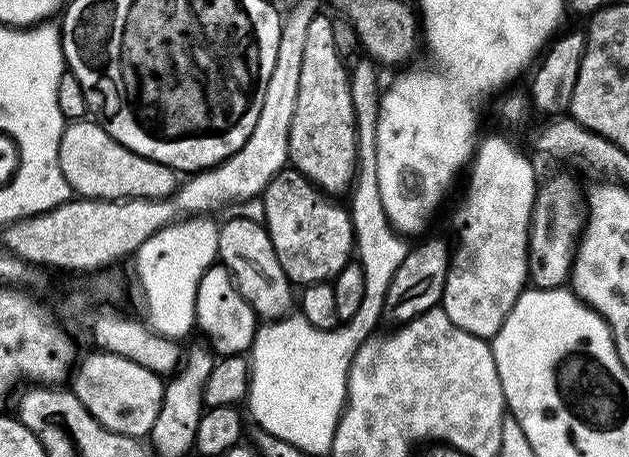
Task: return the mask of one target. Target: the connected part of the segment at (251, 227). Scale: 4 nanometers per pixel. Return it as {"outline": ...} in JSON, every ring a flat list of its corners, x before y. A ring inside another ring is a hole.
{"outline":[[232,216,228,220,228,223,219,227,219,261,236,281,238,292,242,292,246,304,254,308,257,319,279,320,285,317,294,306,294,286,289,282,286,272,282,272,282,264,278,264,276,249,274,244,270,244,268,231,250,216]]}

